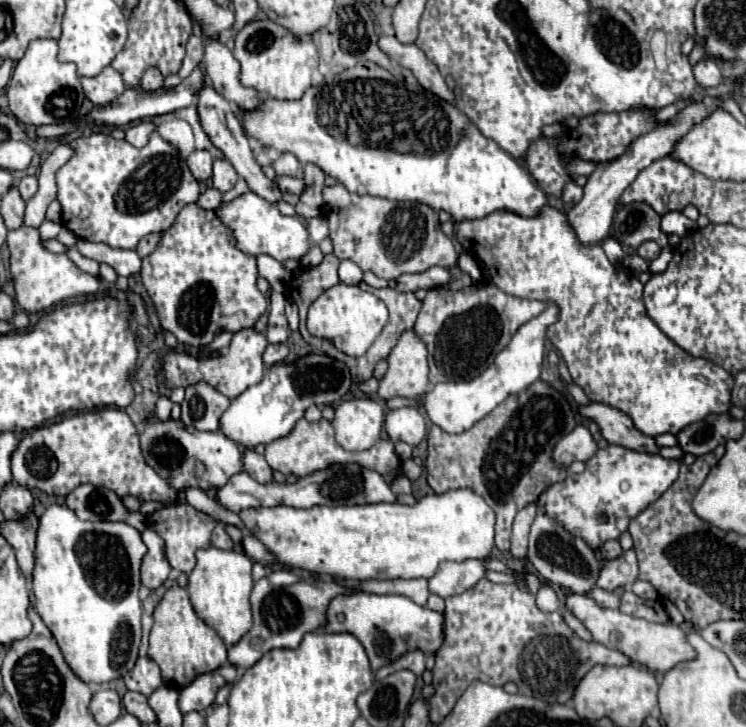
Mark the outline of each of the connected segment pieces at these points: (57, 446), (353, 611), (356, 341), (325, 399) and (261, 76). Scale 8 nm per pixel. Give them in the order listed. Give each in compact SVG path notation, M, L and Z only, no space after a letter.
M102 408L82 412L52 426L28 432L12 456L12 474L20 486L42 490L50 496L66 496L80 484L96 484L116 492L120 498L134 496L140 502L172 502L178 492L168 480L156 476L140 456L138 432L124 410Z
M368 592L336 596L326 616L328 616L326 632L354 634L362 642L374 672L410 650L436 654L444 642L444 614L430 610L426 606L418 606L408 596L398 596L398 594L378 596L378 594L368 594Z
M338 282L328 288L328 292L322 292L308 310L308 332L312 336L332 340L332 344L348 356L362 356L382 332L386 322L388 308L380 298L344 282Z
M310 352L296 358L292 364L280 362L264 370L258 384L246 388L232 400L220 420L220 430L244 448L270 444L276 438L288 436L304 412L314 406L326 406L342 400L350 390L350 370L342 360L330 358L322 352Z
M252 20L234 38L234 58L240 62L240 84L276 100L298 100L310 86L312 70L318 68L318 50L310 38L296 40L272 20Z

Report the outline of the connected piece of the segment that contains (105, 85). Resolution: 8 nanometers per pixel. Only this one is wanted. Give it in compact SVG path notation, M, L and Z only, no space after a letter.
M104 68L98 76L92 76L92 78L82 78L82 88L84 88L84 94L86 98L94 104L94 106L104 106L104 104L110 104L116 96L120 96L126 86L122 82L122 76L112 68Z

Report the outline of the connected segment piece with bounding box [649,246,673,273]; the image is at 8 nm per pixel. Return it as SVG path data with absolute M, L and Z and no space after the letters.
M669 246L663 248L659 257L650 262L649 271L651 273L661 273L666 270L673 257L673 253L670 250L672 250L672 248Z

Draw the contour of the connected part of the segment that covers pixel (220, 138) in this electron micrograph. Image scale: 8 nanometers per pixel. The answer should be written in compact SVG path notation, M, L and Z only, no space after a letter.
M204 82L204 86L198 90L198 118L200 118L200 126L202 130L208 134L208 138L212 140L212 144L222 150L222 154L232 162L232 166L236 168L236 172L248 182L250 190L256 192L258 196L262 196L266 202L270 204L278 204L282 200L282 192L274 186L274 182L270 178L264 176L260 164L254 160L252 156L252 150L250 150L250 144L248 144L248 136L244 134L244 128L242 128L242 122L240 122L240 114L236 110L236 104L230 102L230 100L224 100L224 96L220 96L212 84Z

